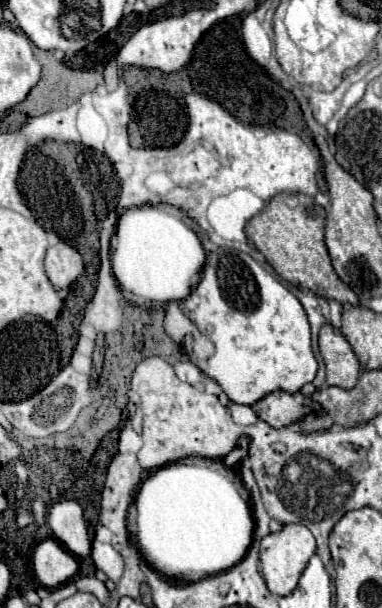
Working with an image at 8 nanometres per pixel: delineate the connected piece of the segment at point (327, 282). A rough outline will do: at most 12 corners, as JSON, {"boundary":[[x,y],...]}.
{"boundary":[[275,195],[247,225],[277,275],[357,305],[325,247],[325,209]]}

